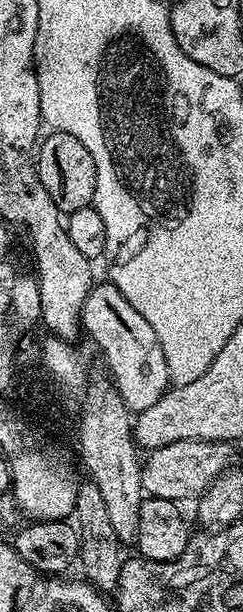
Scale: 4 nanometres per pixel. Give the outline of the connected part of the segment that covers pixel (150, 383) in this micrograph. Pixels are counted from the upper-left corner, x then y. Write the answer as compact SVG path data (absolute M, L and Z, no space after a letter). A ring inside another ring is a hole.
M98 282L91 288L88 298L84 298L80 324L85 335L87 332L102 351L110 367L114 388L120 398L124 398L131 413L137 414L148 410L148 406L156 406L171 387L171 382L168 362L164 362L164 350L160 350L160 338L156 338L156 330L148 326L144 314L120 294L115 284Z

